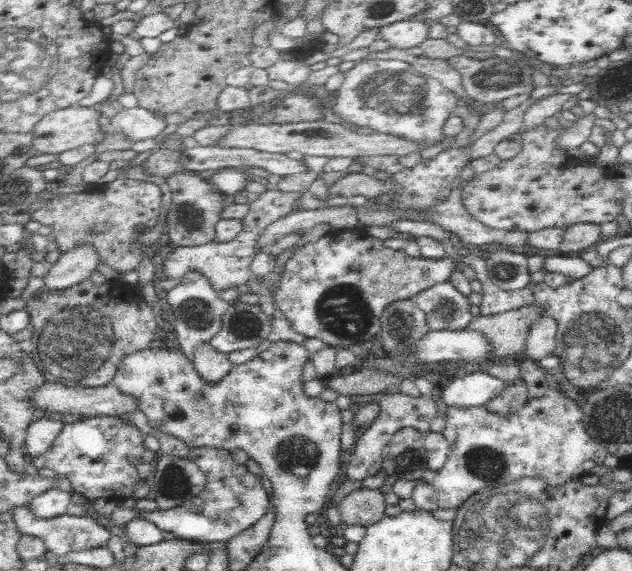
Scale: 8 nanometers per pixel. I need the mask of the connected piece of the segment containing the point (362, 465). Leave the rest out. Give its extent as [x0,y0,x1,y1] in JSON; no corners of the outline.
[347,390,437,481]

